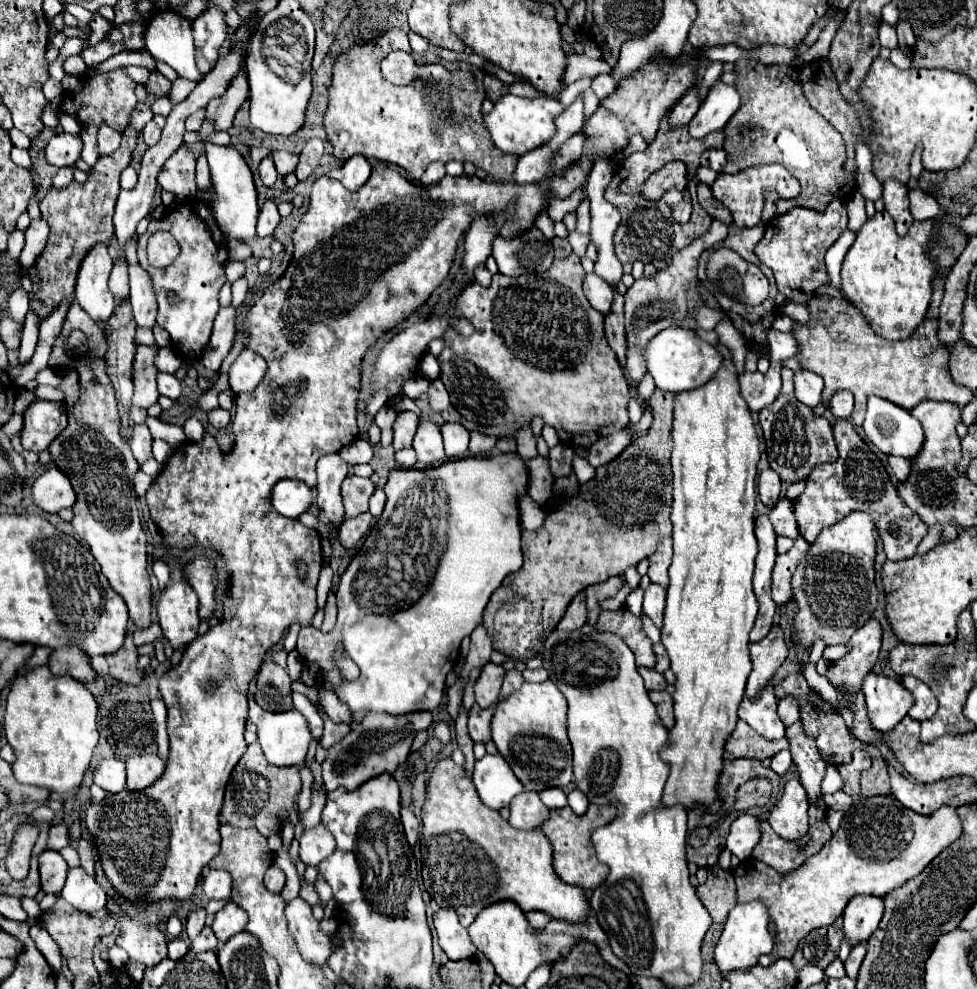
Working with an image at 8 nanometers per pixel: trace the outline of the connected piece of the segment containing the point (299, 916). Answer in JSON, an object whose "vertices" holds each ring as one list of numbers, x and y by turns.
{"vertices":[[297,897,287,903,285,917,289,921,289,933,295,937,305,961,311,961,311,965,317,967,327,965,327,959,333,953,333,943,321,931,319,921,311,913,311,907,301,897]]}

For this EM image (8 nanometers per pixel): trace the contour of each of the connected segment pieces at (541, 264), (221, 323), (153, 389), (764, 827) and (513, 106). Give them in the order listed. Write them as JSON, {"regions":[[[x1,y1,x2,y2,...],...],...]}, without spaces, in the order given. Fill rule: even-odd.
{"regions":[[[533,227,517,239,493,241,493,257,499,265,499,273,507,277,519,277,525,273,545,273,553,263,553,245,545,235]],[[233,305,221,307,217,317,215,317,215,325,213,325,209,345,203,349,203,355,201,355,201,363,207,369,219,371,223,359,227,357,227,353,233,345,235,331,237,329,235,329,235,309,233,309]],[[139,345,135,353,135,363,133,363,133,385,135,385,135,395,133,395,133,405,149,409,151,405,157,403,159,391,157,391,157,367,155,367,155,357,157,357,159,347,157,345]],[[815,803,809,807,809,833,797,841,781,839,767,821,761,821,761,841,753,849,753,859,767,863,779,873,791,873,799,869,811,855,831,839,831,829,825,821,825,811]],[[505,95,493,105,493,111,485,117,485,125,491,133,491,139,497,149,501,149,503,153,511,153,511,155,521,157,521,155,525,155,525,153,529,153,529,151,533,151,553,139,555,117,561,111,563,111,563,103,555,97,549,97,549,95,543,95,537,99]]]}

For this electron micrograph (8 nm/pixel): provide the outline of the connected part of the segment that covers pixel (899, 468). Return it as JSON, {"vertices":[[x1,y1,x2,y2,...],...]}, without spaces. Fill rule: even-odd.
{"vertices":[[889,457,889,465,895,473,895,477,899,481,907,481,909,479,909,473,911,473,911,461,909,459,903,459,903,457]]}

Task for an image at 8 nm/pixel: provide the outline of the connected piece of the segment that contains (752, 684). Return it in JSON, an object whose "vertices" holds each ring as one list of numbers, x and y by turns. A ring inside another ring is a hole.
{"vertices":[[773,625,773,629,757,643,749,645,751,649,751,661,753,669,747,679,747,697,755,697,759,689,767,685,767,681,775,675,775,671,781,667,781,663,787,657,787,645,783,637,783,629,779,625]]}

